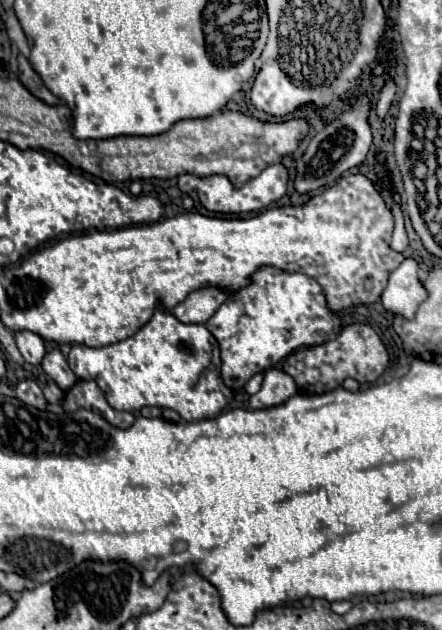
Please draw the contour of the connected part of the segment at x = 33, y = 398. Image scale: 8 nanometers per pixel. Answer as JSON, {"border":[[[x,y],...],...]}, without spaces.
{"border":[[[23,381],[17,385],[17,397],[23,399],[27,405],[37,407],[41,411],[47,409],[47,401],[43,397],[43,391],[39,389],[39,385],[35,381]]]}

